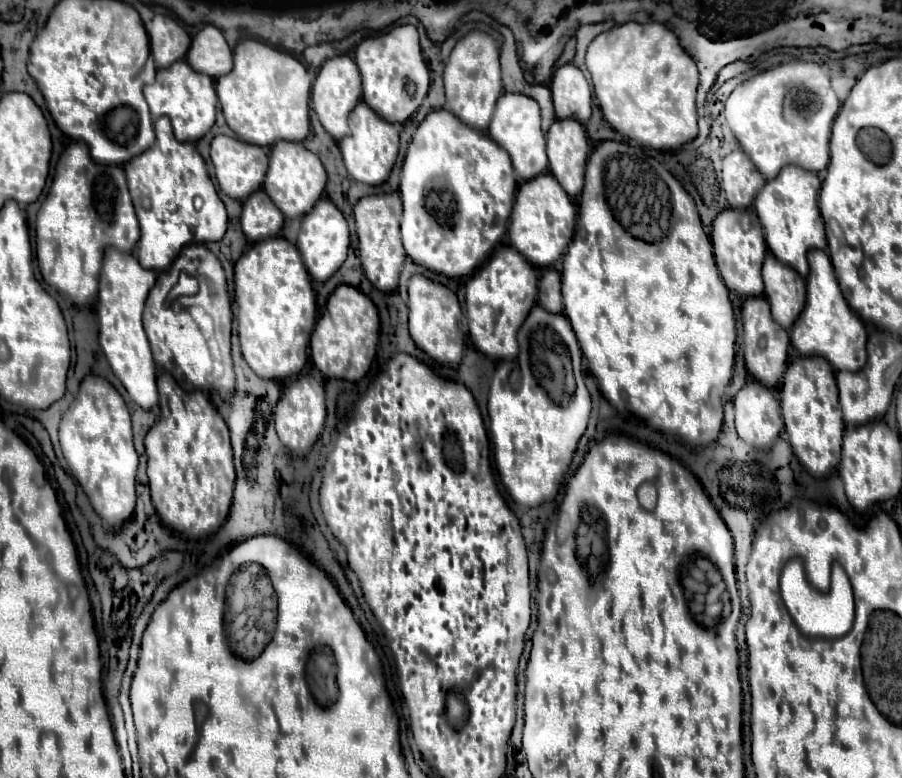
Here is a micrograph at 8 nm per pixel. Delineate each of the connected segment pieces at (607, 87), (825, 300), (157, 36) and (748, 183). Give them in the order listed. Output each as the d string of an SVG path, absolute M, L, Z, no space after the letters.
M623 23L597 35L587 49L587 69L593 79L595 97L605 121L623 137L653 149L677 149L697 137L697 65L683 51L675 33L663 23Z
M811 249L807 253L809 275L807 275L807 301L799 319L791 327L791 343L801 355L821 355L835 371L859 371L865 367L867 351L867 329L865 323L851 311L837 287L837 277L829 255L821 249Z
M155 15L147 25L147 33L157 67L169 67L177 59L183 59L191 43L191 37L171 17L165 15Z
M735 149L723 159L721 187L725 189L731 207L747 209L753 205L757 191L765 185L765 177L753 165L743 149Z

